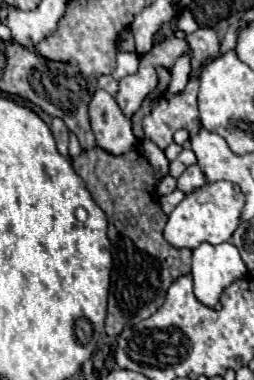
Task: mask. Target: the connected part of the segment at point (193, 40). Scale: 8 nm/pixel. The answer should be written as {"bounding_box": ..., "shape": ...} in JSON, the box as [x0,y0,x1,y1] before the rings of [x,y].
{"bounding_box":[186,28,218,70],"shape":[[[200,28],[194,34],[186,36],[192,52],[192,70],[200,70],[200,64],[206,58],[218,54],[218,36],[212,28]]]}

